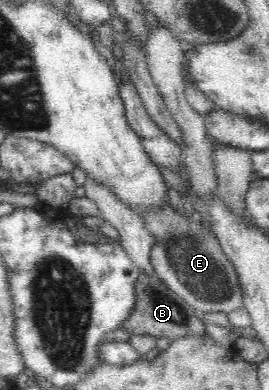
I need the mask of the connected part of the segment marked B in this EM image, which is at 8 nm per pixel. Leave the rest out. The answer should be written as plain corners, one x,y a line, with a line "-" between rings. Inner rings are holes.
143,269
138,271
135,286
134,309
128,313
128,317
118,325
118,329
128,335
150,335
154,337
186,337
188,335
204,335
205,329
200,314
191,307
182,297
173,293
166,284
156,275
146,273

